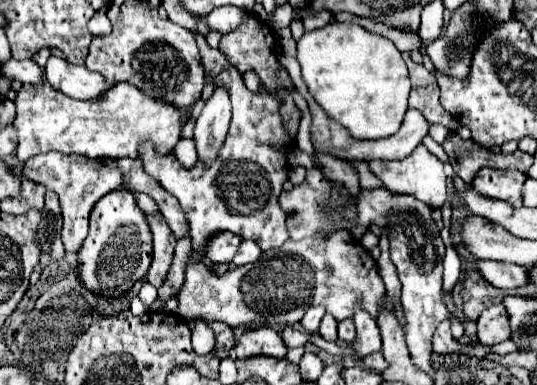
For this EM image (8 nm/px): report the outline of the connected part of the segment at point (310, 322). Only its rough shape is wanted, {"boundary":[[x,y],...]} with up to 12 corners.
{"boundary":[[311,307],[301,319],[303,329],[315,333],[319,329],[323,307]]}

